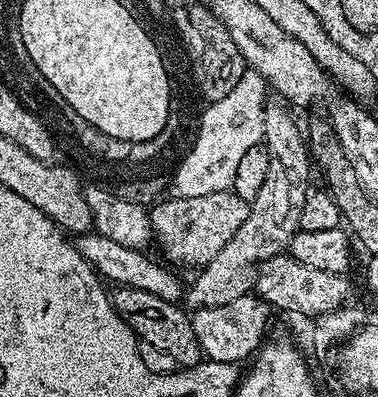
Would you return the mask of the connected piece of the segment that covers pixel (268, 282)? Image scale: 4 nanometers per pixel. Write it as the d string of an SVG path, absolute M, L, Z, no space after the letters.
M280 254L259 265L255 273L254 295L265 301L272 309L283 312L296 312L299 316L318 318L336 312L348 303L350 284L344 275L329 270L313 270L313 266L301 266L297 258Z

